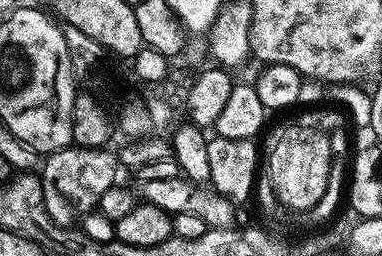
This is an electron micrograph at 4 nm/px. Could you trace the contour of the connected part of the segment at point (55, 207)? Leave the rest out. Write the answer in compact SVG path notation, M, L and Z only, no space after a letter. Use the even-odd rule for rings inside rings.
M70 145L55 150L42 163L39 175L42 180L43 203L50 218L59 226L71 226L84 214L94 209L98 202L118 181L120 171L118 155L109 148Z

